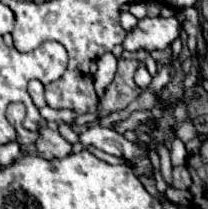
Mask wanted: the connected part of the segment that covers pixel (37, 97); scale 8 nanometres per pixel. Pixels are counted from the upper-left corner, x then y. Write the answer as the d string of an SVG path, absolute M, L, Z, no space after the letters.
M30 81L28 83L28 93L30 93L30 97L32 97L36 107L44 107L46 105L46 101L44 101L44 85L40 81Z

